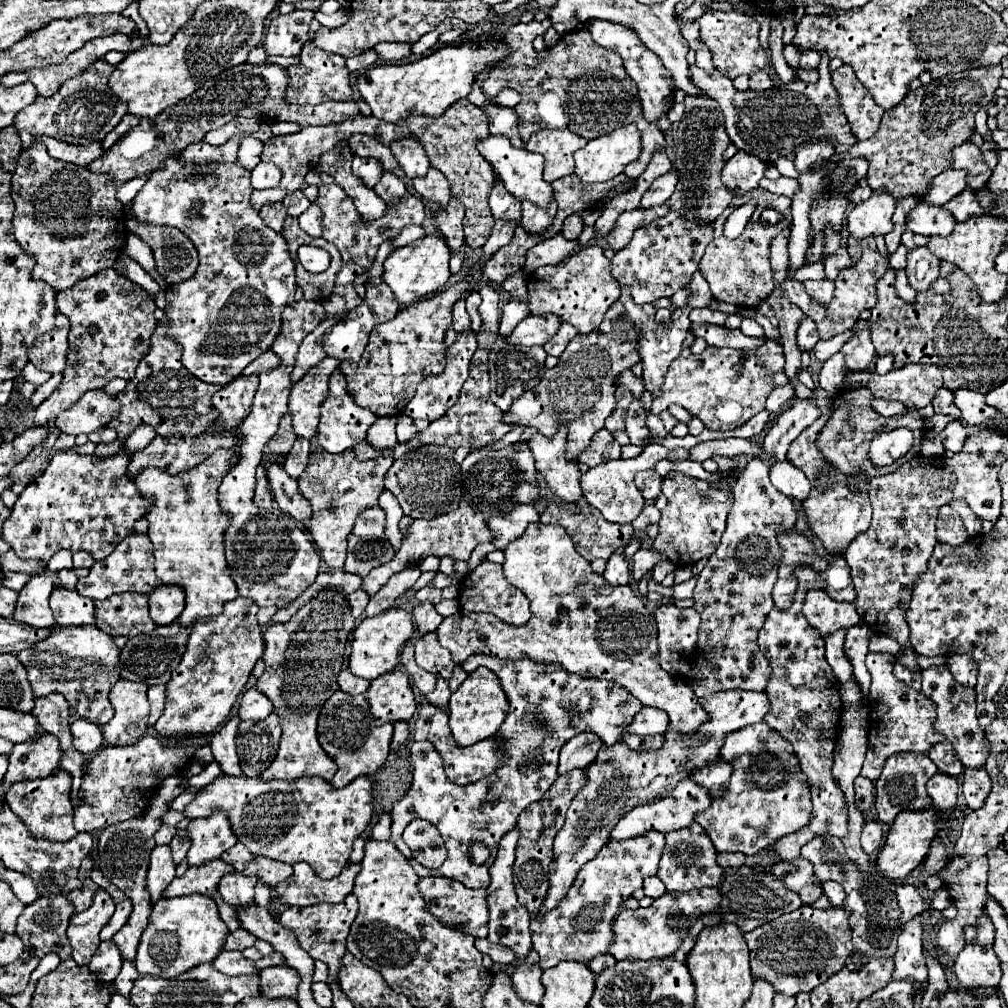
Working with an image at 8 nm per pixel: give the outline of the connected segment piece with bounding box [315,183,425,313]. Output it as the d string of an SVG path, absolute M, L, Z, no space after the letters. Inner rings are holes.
M337 183L321 185L319 187L319 197L317 197L315 203L323 211L323 239L333 243L339 249L341 257L343 257L343 265L341 265L341 271L337 273L333 293L341 295L347 301L345 303L347 305L345 313L349 313L353 307L363 303L363 299L353 289L355 275L365 273L373 265L373 259L377 257L377 249L379 249L379 245L383 241L389 241L391 237L397 237L397 233L405 225L421 225L423 219L425 219L425 205L423 205L423 201L419 197L407 193L407 197L403 197L403 201L399 201L399 205L387 205L387 209L385 209L385 213L383 213L383 217L379 221L365 223L359 217L359 213L355 213L353 201L347 197L347 193L343 189L339 189Z

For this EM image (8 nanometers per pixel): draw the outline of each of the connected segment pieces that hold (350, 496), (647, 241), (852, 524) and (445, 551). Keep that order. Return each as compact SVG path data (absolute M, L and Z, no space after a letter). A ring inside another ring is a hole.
M317 447L311 457L307 469L299 477L299 491L305 499L309 499L313 515L305 523L305 529L313 535L317 549L325 563L333 569L343 569L347 555L347 535L351 533L359 513L367 507L373 507L383 491L383 475L393 465L391 455L381 455L371 461L359 461L353 449L347 449L339 455L327 453Z
M675 211L653 221L647 227L635 231L631 243L617 251L611 261L611 273L619 283L627 283L635 303L653 303L661 297L671 297L675 291L685 289L691 283L693 273L699 269L699 261L705 247L713 237L713 221L701 221L699 217L687 219Z
M803 369L799 376L799 380L809 389L815 392L815 405L819 405L819 421L815 421L815 425L807 427L789 447L787 453L787 461L793 463L797 469L801 469L809 483L811 483L811 493L809 497L803 501L803 511L807 515L807 525L811 529L811 533L823 543L825 549L829 549L831 553L845 549L859 533L867 531L867 525L871 521L871 503L869 503L869 495L867 493L855 493L855 489L847 489L847 485L843 485L843 481L847 479L843 473L839 473L839 469L835 469L829 461L825 461L825 457L819 453L815 441L819 431L823 429L823 425L827 423L827 419L831 417L831 409L833 409L833 393L816 388L811 373L807 369Z
M523 443L519 451L515 449L515 445L509 445L499 451L493 451L489 447L475 449L461 463L461 475L463 475L463 501L459 509L431 521L413 521L413 525L409 527L409 535L405 535L397 555L389 563L373 569L367 577L361 579L361 589L369 597L373 597L389 581L393 573L413 567L415 563L421 563L429 555L437 555L437 557L449 555L453 559L467 561L471 557L471 551L479 543L493 541L491 531L487 529L489 517L505 513L507 509L511 509L513 501L533 503L535 499L539 499L539 489L535 485L537 471L527 443Z

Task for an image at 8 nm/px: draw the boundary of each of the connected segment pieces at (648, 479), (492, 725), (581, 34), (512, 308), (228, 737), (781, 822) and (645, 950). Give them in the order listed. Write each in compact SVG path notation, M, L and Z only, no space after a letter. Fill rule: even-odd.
M655 469L639 471L635 475L635 485L639 487L647 501L655 501L661 495L661 475Z
M485 667L475 669L473 673L469 673L463 685L449 699L449 713L451 713L449 725L451 725L455 743L459 747L467 747L487 737L493 737L501 727L501 723L505 721L507 709L509 709L509 701L505 697L505 691L499 685L499 677L493 671L487 671Z
M549 18L511 25L505 33L505 43L509 45L511 55L505 63L487 73L483 91L519 91L521 103L515 111L519 115L519 135L523 143L527 143L531 133L539 129L569 129L585 139L595 139L611 133L611 129L635 123L643 135L643 155L625 169L625 175L637 179L647 169L653 153L665 149L665 143L661 143L661 131L643 119L639 93L635 89L635 81L625 73L623 59L619 53L599 47L587 29L571 31L563 35L553 49L535 53L533 40L544 35L549 27Z
M509 301L505 307L503 307L503 317L501 317L501 327L499 327L499 333L501 337L509 337L509 333L519 325L519 321L523 321L525 317L529 315L529 307L527 303L521 303L521 301Z
M231 717L225 725L219 727L219 731L213 735L211 739L211 751L215 761L221 765L223 775L231 775L231 777L241 777L241 767L239 767L239 759L237 759L237 751L235 751L235 735L237 735L237 725L239 725L239 717Z
M767 723L749 725L725 737L721 759L731 763L733 775L725 791L711 799L709 809L695 815L717 851L755 855L779 837L799 831L811 817L811 793L799 771L799 761L789 741L771 731Z
M695 889L693 893L665 893L663 897L655 899L647 909L621 909L615 917L613 925L613 943L609 953L617 959L663 959L671 957L681 941L687 937L691 925L699 915L711 913L719 907L721 893L719 889Z

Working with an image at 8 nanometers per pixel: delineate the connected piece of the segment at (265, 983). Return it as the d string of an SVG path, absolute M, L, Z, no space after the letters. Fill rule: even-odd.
M285 965L269 967L263 969L259 977L261 977L261 995L269 999L279 999L279 997L295 999L299 985L299 977L295 969L285 969Z

